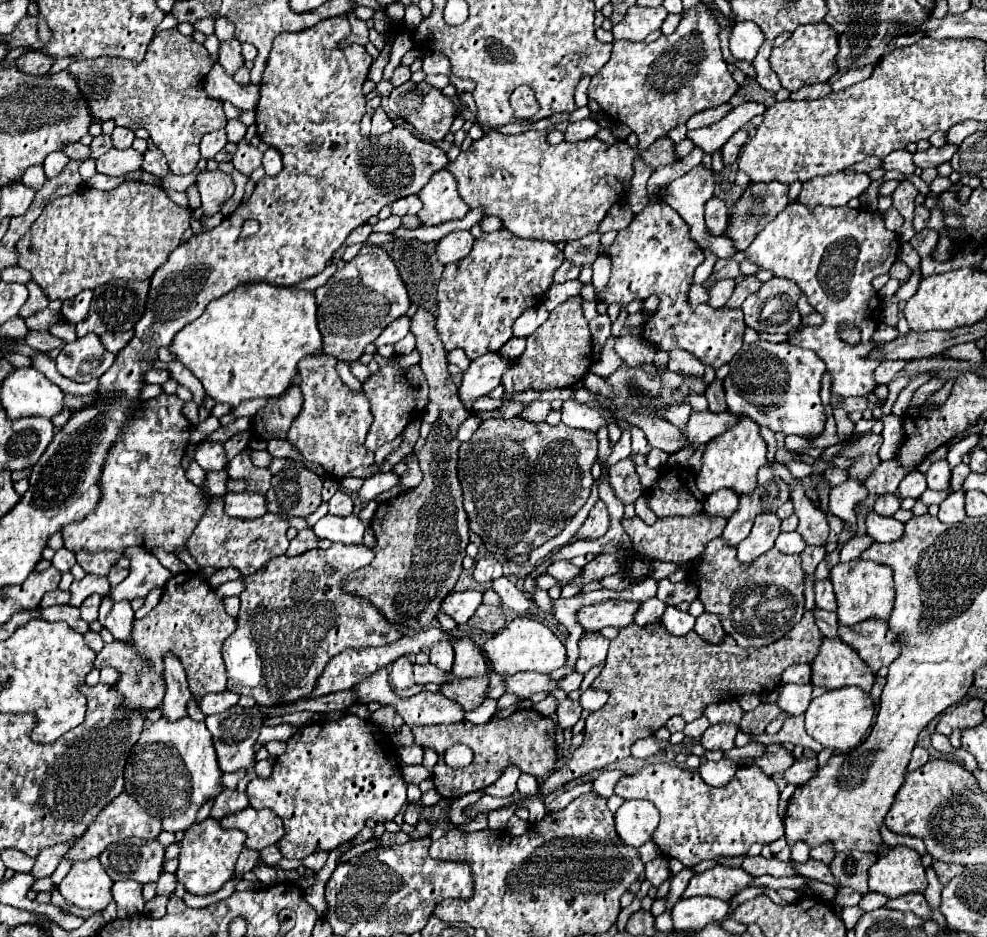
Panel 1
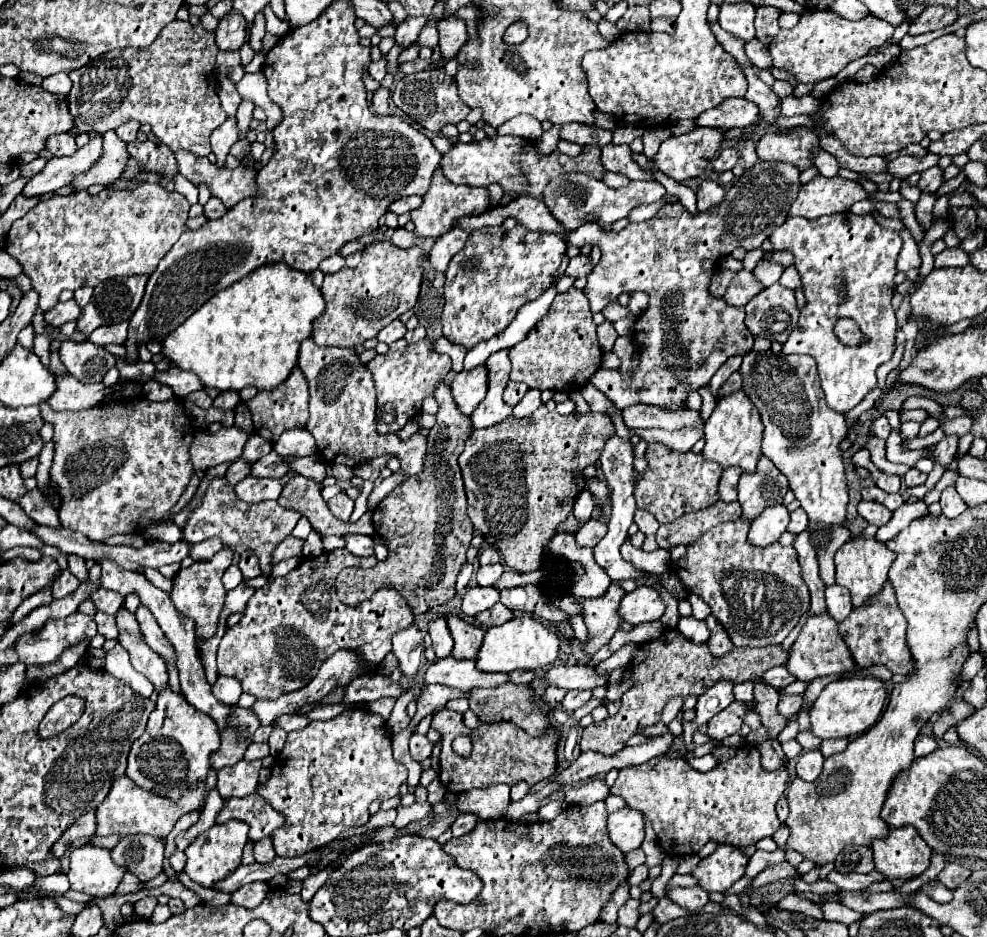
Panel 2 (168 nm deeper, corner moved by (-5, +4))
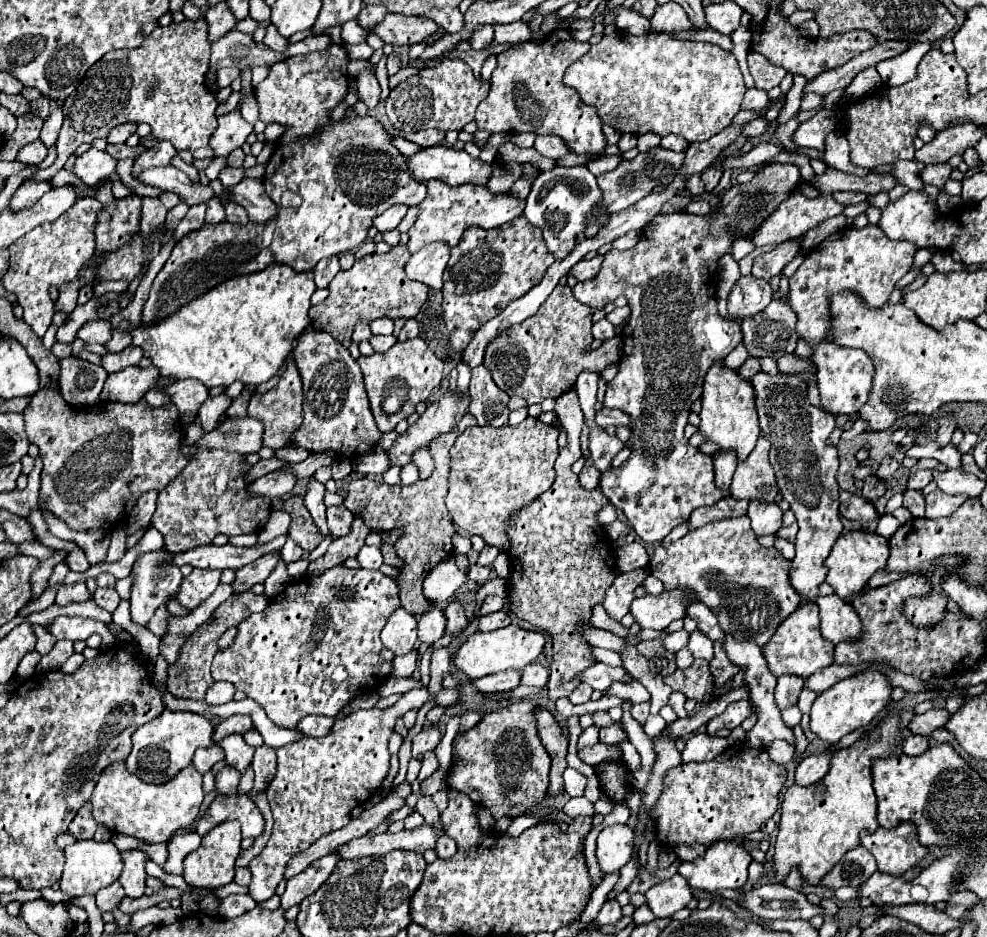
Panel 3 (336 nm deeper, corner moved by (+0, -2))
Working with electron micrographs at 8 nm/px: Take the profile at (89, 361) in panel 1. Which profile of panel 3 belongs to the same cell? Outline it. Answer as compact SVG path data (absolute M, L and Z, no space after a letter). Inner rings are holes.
M68 356L60 360L60 394L70 406L92 406L102 392L106 376L102 366Z

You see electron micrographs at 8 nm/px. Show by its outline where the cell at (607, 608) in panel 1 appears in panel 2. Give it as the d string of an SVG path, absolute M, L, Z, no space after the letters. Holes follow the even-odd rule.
M639 586L637 590L629 592L621 600L621 608L619 608L619 614L625 618L625 622L633 626L655 622L663 616L663 612L665 612L665 604L659 592L649 586Z

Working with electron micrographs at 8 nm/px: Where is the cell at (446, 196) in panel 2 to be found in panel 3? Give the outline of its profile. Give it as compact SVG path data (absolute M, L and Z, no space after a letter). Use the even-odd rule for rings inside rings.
M428 180L428 196L424 198L424 202L418 204L418 218L410 228L408 250L410 254L414 254L426 244L436 240L456 246L466 228L470 226L480 226L486 230L496 228L518 218L522 210L524 210L524 200L512 198L510 194L492 194L486 186L478 186L478 184L448 186L442 180Z

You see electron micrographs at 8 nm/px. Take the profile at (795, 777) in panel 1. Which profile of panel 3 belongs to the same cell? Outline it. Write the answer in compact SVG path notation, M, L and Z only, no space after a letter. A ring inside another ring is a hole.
M812 754L806 756L798 766L796 766L796 784L798 786L810 786L822 780L828 772L830 764L830 754Z

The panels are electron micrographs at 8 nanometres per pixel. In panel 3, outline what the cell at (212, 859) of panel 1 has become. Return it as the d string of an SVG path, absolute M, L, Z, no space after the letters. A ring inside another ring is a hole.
M224 822L212 828L202 838L202 844L196 852L188 854L184 858L184 880L190 888L218 888L234 880L234 860L240 854L240 824L236 822Z

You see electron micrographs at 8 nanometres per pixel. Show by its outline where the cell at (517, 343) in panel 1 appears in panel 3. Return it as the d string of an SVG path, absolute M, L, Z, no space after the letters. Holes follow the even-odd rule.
M484 364L472 368L470 396L472 404L468 412L476 416L480 426L504 426L508 422L510 396L496 386L492 374L488 372L488 368L484 368Z

